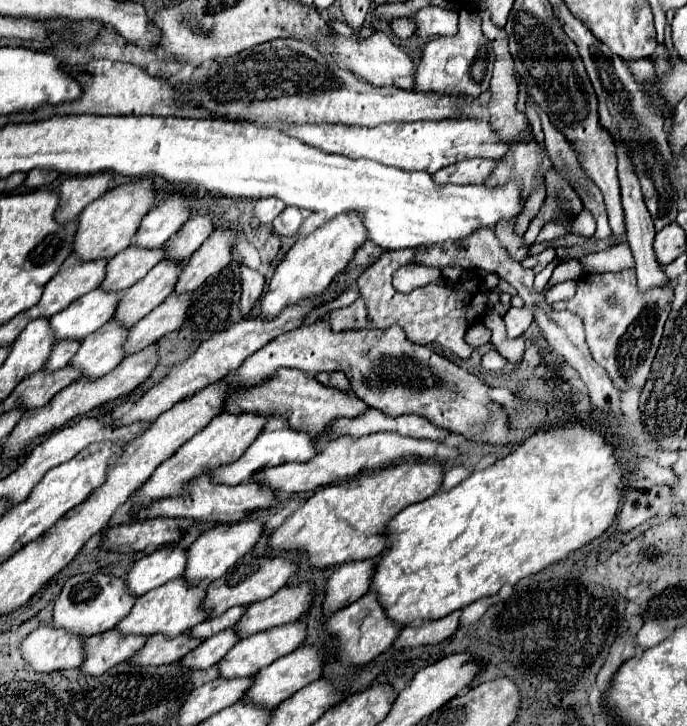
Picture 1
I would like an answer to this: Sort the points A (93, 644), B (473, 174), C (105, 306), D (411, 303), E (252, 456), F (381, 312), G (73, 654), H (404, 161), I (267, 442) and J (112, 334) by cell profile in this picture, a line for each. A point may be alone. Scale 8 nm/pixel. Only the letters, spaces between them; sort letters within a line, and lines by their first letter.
A
B
C
D F
E I
G
H
J

